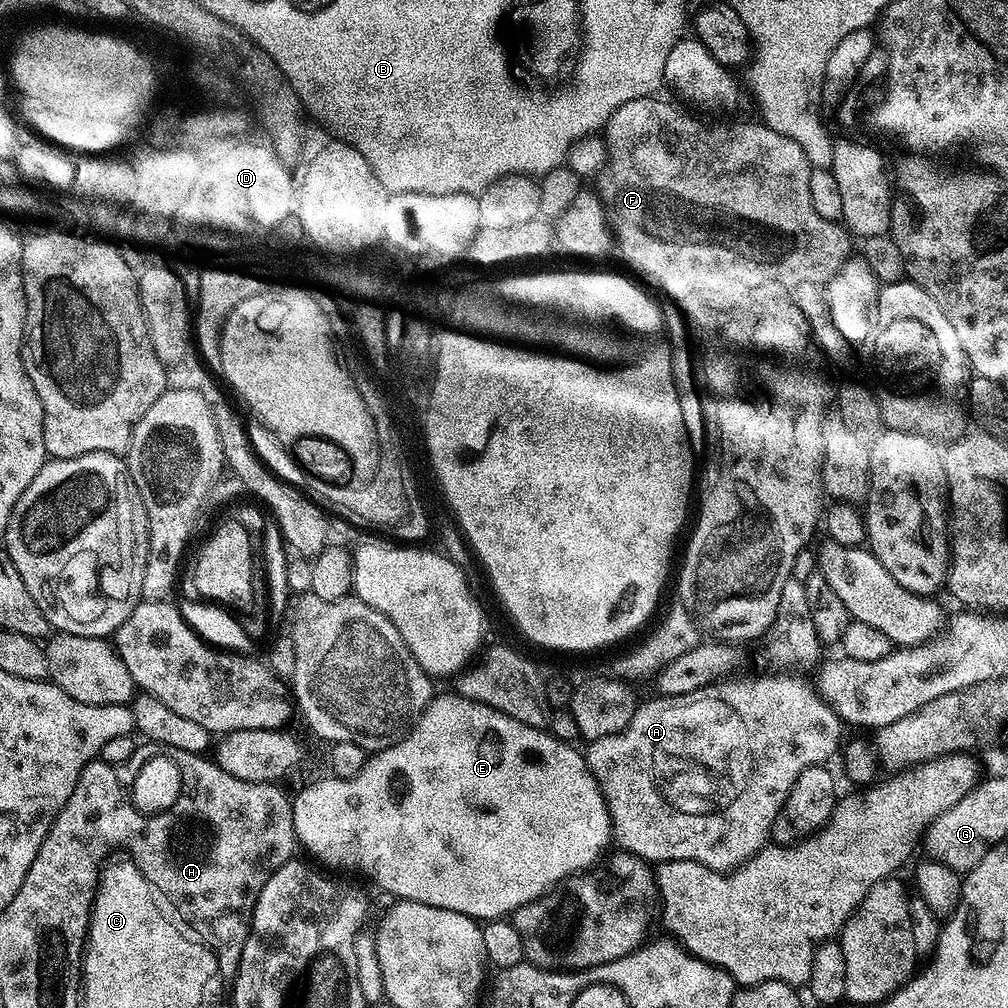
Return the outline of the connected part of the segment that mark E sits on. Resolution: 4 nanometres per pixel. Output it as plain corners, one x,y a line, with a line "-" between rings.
459,694
433,695
432,701
425,706
424,713
412,725
408,734
394,746
371,753
362,770
354,774
354,778
327,779
316,780
313,784
306,785
297,796
291,797
294,830
299,847
305,848
313,856
313,861
321,860
325,869
353,868
354,871
369,876
382,891
396,896
392,898
422,902
426,906
438,906
442,910
454,910
463,916
471,916
477,922
507,917
549,892
559,880
593,867
599,861
596,859
599,858
600,851
607,846
608,840
610,844
613,839
612,823
600,787
592,777
592,771
588,769
585,753
579,747
554,739
551,731
532,729
482,702
472,701

